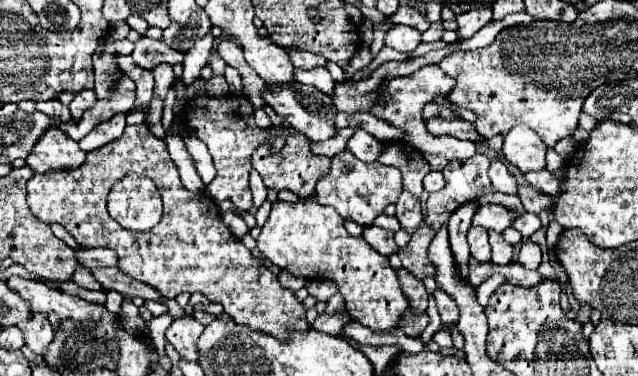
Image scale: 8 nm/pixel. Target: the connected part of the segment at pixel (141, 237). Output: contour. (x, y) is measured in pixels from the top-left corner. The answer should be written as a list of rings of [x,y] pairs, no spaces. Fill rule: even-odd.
[[[146,122],[136,126],[126,126],[124,138],[118,142],[110,142],[110,146],[102,146],[98,150],[92,150],[86,154],[86,162],[72,170],[50,170],[44,174],[34,174],[28,182],[28,206],[42,222],[60,222],[72,238],[82,248],[110,248],[118,254],[118,268],[132,280],[144,282],[148,286],[154,286],[166,298],[176,298],[180,292],[202,292],[210,302],[218,302],[224,306],[224,312],[236,322],[250,326],[252,330],[258,330],[262,334],[274,336],[278,340],[288,340],[294,332],[306,332],[306,310],[302,302],[296,300],[294,292],[282,288],[278,284],[278,278],[274,272],[270,272],[264,266],[258,266],[256,258],[250,254],[250,250],[232,236],[232,232],[222,222],[222,214],[216,206],[216,202],[208,196],[206,190],[190,192],[184,188],[178,176],[178,168],[172,162],[168,154],[168,146],[162,138],[154,136]],[[126,174],[142,174],[148,176],[162,200],[164,200],[164,214],[158,226],[146,232],[132,232],[122,228],[118,222],[112,222],[112,216],[108,214],[106,200],[110,194],[110,188],[122,180]]]

